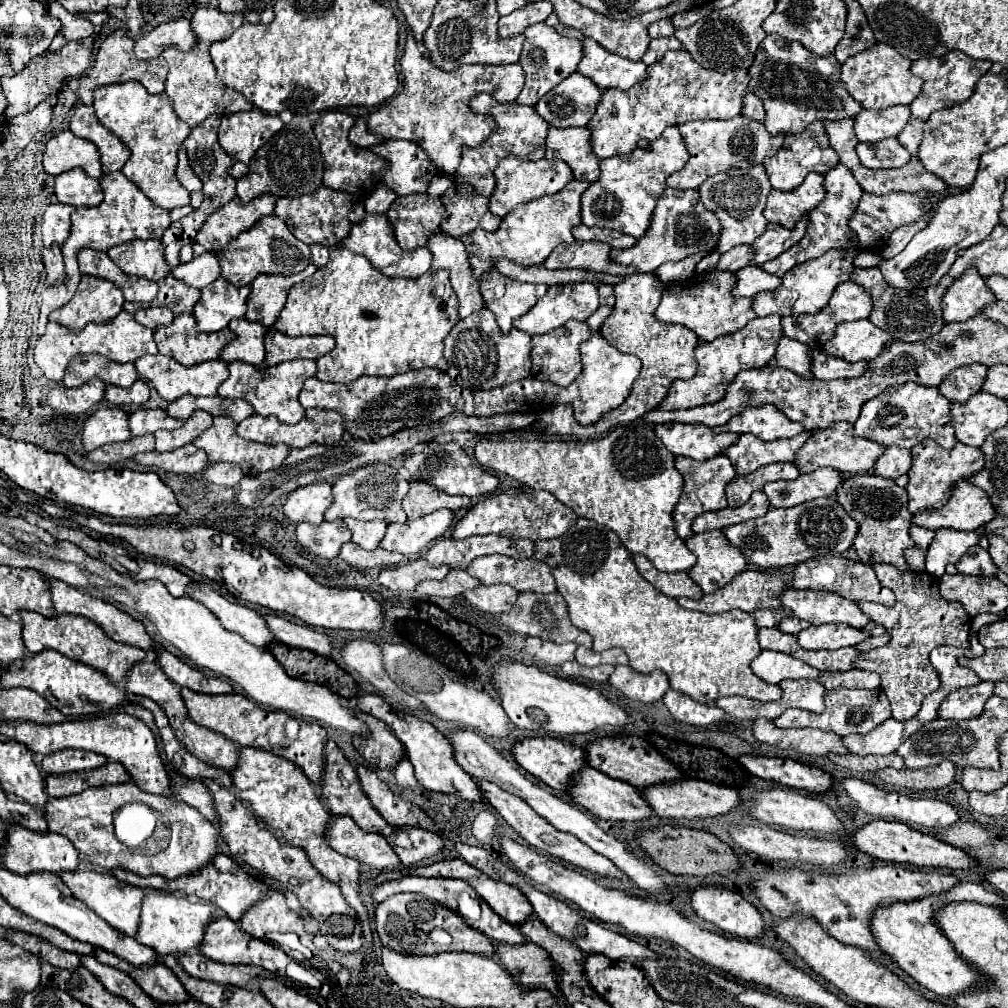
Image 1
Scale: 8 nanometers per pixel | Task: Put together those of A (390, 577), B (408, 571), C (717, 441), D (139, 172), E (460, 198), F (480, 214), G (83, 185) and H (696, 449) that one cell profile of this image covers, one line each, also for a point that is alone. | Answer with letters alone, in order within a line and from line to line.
A B
C H
D
E F
G

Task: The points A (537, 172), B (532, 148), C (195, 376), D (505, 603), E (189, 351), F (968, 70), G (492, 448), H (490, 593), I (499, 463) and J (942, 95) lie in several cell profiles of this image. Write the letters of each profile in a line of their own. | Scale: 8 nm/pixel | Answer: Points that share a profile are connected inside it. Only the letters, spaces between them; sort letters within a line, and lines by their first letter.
A
B
C
D H
E
F J
G I

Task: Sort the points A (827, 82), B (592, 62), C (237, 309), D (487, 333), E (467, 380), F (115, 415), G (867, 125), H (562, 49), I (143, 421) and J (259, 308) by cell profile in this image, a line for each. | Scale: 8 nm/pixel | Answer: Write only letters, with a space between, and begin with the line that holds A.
A
B
C
D E
F
G
H
I
J

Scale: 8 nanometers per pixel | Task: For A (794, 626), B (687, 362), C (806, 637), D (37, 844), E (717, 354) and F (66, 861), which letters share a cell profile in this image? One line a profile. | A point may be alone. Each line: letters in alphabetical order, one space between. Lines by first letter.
A
B
C
D F
E

